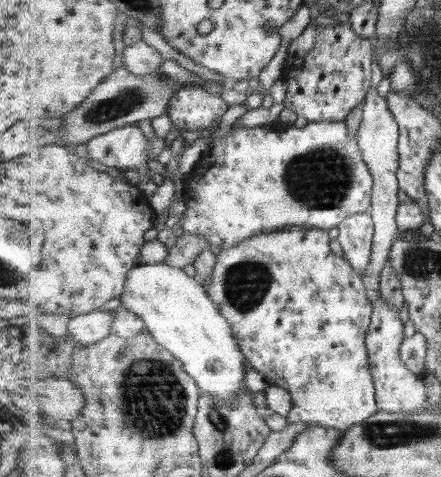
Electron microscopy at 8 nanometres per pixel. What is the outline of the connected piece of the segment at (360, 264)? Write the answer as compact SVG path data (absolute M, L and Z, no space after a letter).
M370 213L351 217L342 226L339 240L343 256L361 275L372 262L375 227Z

